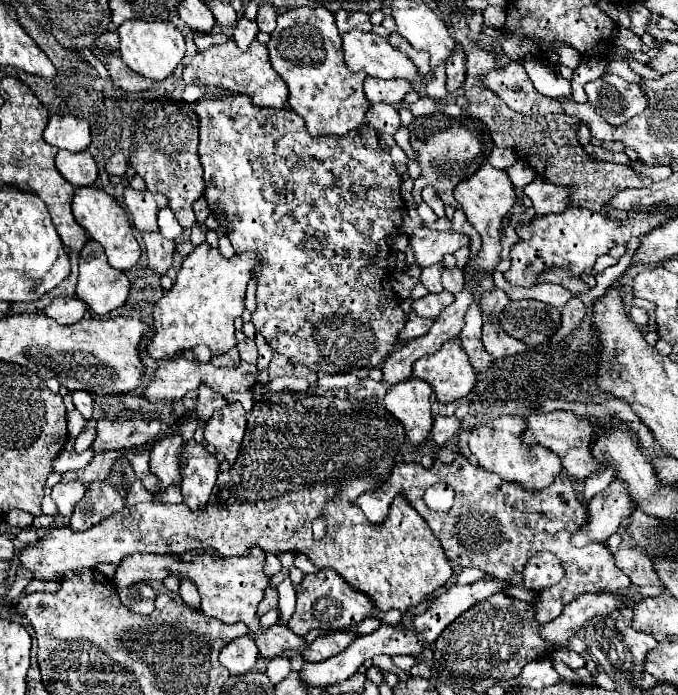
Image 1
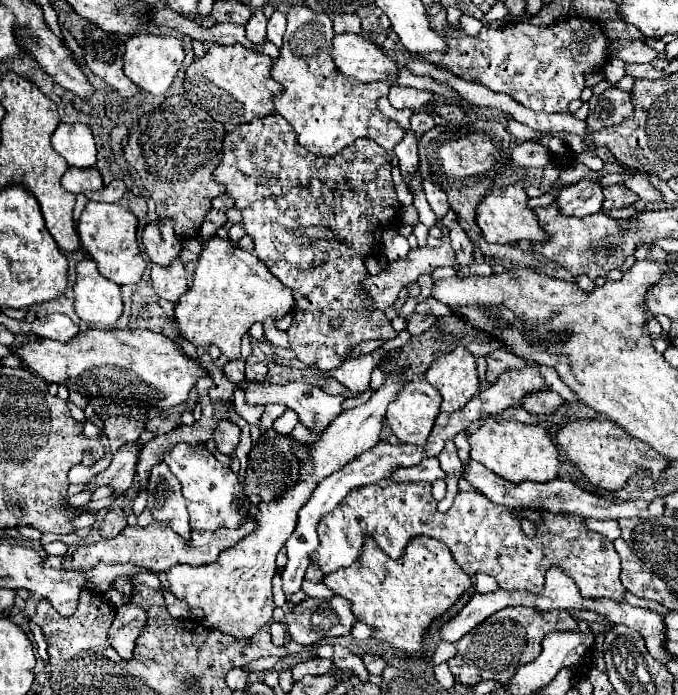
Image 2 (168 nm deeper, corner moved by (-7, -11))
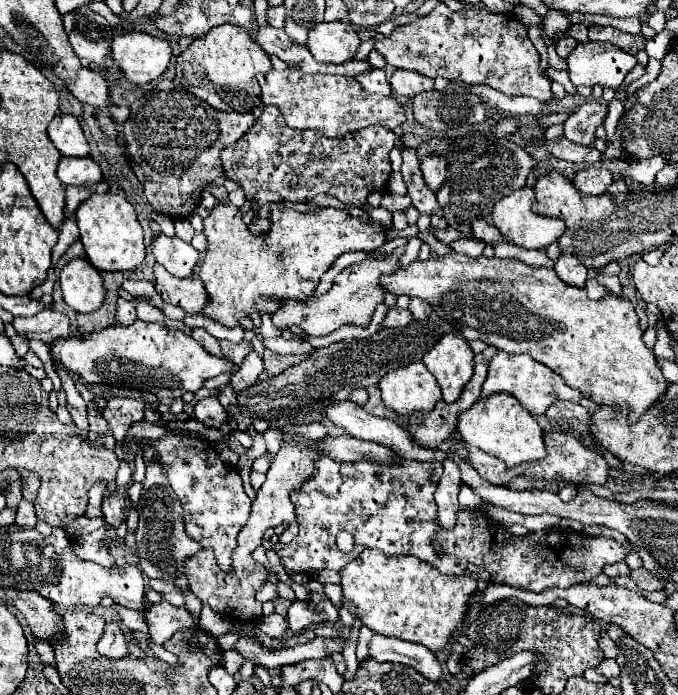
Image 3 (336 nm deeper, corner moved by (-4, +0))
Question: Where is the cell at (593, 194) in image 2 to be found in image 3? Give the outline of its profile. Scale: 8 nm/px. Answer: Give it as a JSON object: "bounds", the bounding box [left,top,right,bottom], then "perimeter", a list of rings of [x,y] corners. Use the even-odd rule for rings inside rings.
{"bounds":[572,165,612,195],"perimeter":[[[596,165],[574,173],[572,183],[582,195],[602,195],[608,191],[612,183],[612,173],[606,167]]]}

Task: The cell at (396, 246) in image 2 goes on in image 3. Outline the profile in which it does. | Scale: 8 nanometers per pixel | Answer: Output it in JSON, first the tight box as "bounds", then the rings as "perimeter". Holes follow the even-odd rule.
{"bounds":[370,207,392,229],"perimeter":[[[376,207],[376,209],[370,209],[370,217],[374,223],[380,223],[380,225],[386,225],[388,229],[392,227],[392,213],[382,209],[382,207]]]}

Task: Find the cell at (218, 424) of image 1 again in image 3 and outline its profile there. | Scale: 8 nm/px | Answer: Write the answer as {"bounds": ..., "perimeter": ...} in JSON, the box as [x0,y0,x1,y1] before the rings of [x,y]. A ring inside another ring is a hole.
{"bounds":[194,397,228,429],"perimeter":[[[214,397],[200,399],[194,407],[194,415],[200,423],[204,423],[208,427],[218,427],[218,429],[228,421],[228,411]]]}

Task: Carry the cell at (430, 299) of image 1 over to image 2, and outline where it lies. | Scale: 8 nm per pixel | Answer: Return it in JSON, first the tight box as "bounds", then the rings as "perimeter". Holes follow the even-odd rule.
{"bounds":[407,314,435,336],"perimeter":[[[413,314],[407,318],[407,332],[411,336],[415,334],[423,334],[425,330],[429,330],[435,324],[435,318],[427,316],[427,314]]]}

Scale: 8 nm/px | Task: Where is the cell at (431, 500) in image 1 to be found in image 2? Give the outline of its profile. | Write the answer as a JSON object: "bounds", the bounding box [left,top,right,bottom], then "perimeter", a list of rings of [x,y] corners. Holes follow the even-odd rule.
{"bounds":[439,440,461,512],"perimeter":[[[449,440],[443,448],[443,452],[439,454],[439,462],[441,462],[441,468],[443,472],[447,472],[445,476],[445,484],[447,484],[447,496],[439,502],[439,512],[447,512],[459,492],[459,472],[461,472],[461,460],[457,456],[457,448],[455,444]]]}

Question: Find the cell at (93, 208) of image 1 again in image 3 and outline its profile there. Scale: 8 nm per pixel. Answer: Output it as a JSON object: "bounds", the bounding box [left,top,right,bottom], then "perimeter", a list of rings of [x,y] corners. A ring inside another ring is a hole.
{"bounds":[76,193,146,271],"perimeter":[[[92,193],[76,209],[76,219],[80,227],[80,241],[84,243],[88,261],[100,271],[130,271],[136,269],[146,255],[142,241],[142,227],[138,223],[134,207],[122,195],[112,193]]]}

